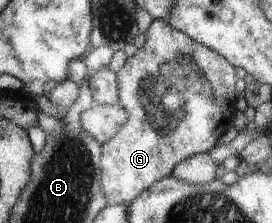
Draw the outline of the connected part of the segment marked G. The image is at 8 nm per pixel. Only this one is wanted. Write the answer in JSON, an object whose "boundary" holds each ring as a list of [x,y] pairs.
{"boundary":[[[164,19],[155,20],[150,28],[145,33],[145,42],[143,46],[136,51],[136,53],[127,58],[125,65],[117,72],[118,82],[118,105],[122,106],[129,114],[128,120],[124,126],[120,126],[118,134],[112,140],[108,140],[102,146],[101,169],[102,169],[102,192],[106,194],[109,200],[109,205],[122,204],[130,205],[138,196],[142,196],[142,192],[146,192],[148,188],[153,188],[154,184],[158,183],[164,178],[172,175],[174,168],[181,164],[184,160],[190,159],[192,156],[197,156],[201,153],[209,152],[209,150],[216,144],[216,140],[226,132],[228,126],[231,126],[232,114],[235,114],[234,108],[230,104],[234,104],[234,68],[229,64],[228,60],[220,56],[218,52],[207,48],[205,45],[194,41],[190,36],[184,32],[176,30],[174,26],[170,26]]]}

